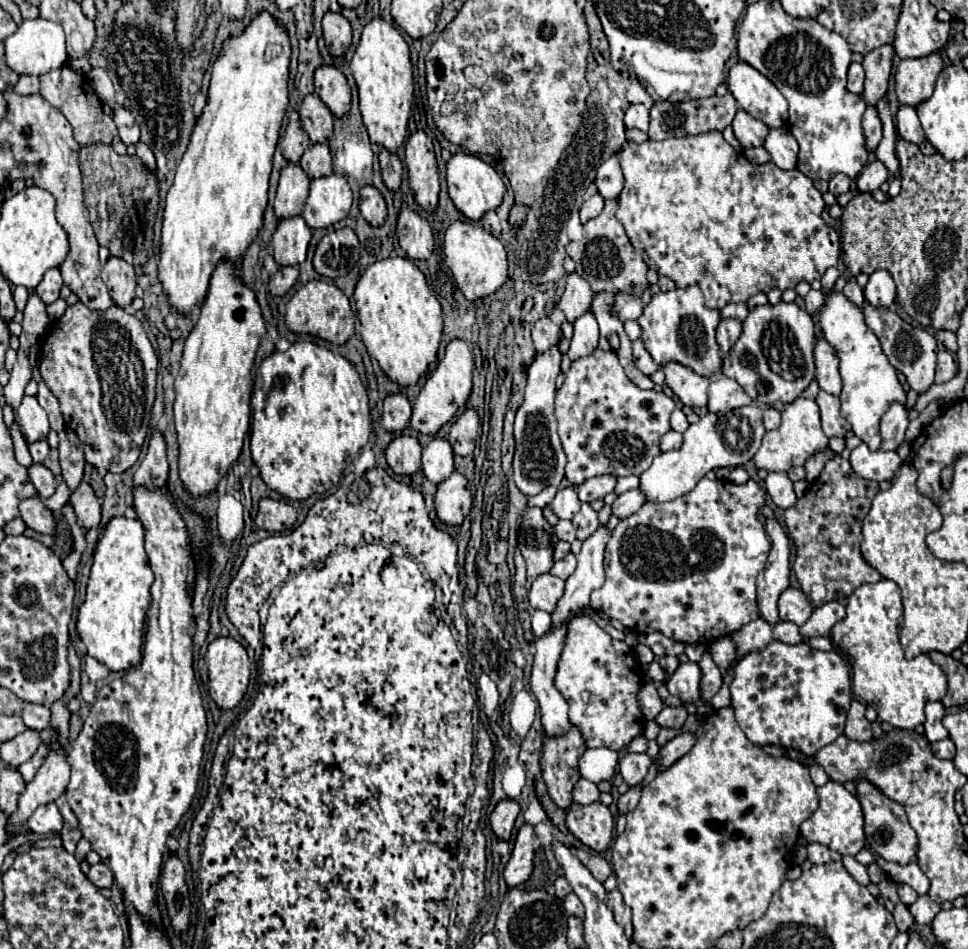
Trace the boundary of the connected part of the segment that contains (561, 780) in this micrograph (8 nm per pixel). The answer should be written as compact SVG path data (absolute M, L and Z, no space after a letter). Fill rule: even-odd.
M571 726L571 730L563 736L547 738L543 744L543 782L551 800L559 808L567 808L571 804L571 788L581 778L577 762L585 750L585 738L577 726Z

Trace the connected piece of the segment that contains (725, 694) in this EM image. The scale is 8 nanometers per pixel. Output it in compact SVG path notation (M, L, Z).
M733 668L729 670L729 676L724 676L722 687L711 700L711 704L714 707L714 709L718 710L731 704L729 690L731 680L733 680Z

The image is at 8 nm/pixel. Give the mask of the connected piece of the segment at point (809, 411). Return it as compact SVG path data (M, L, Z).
M799 396L795 402L787 404L783 410L783 422L779 428L769 430L763 436L763 444L757 450L753 462L757 470L765 472L787 472L793 466L803 466L811 456L827 448L827 436L821 428L821 414L815 400Z

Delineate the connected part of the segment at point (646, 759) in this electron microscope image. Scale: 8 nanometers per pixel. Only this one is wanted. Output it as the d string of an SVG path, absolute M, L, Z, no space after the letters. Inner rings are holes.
M627 754L619 762L619 774L629 786L633 786L645 778L649 766L651 766L649 754Z

